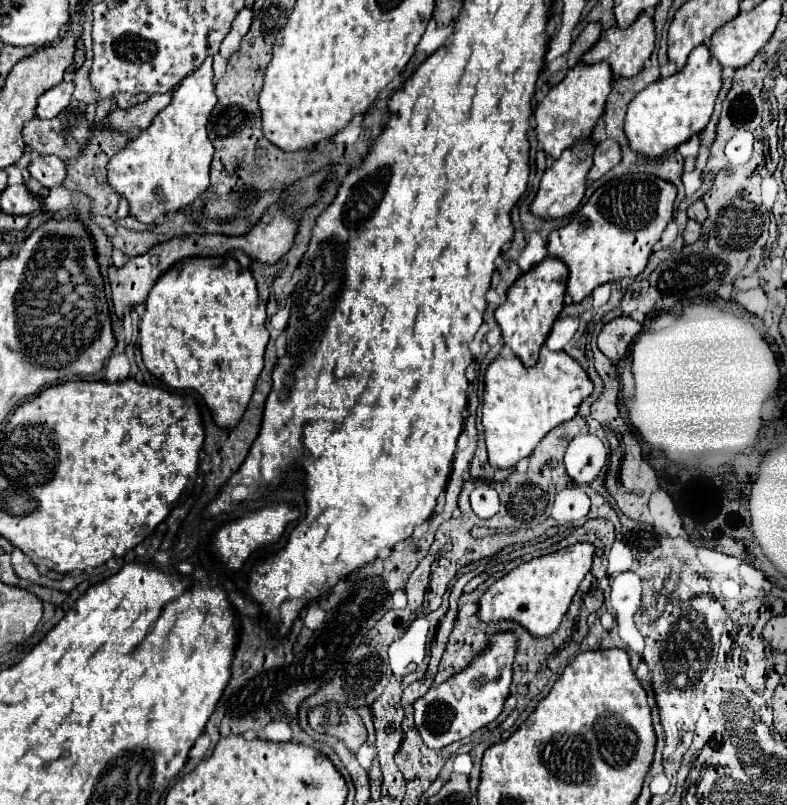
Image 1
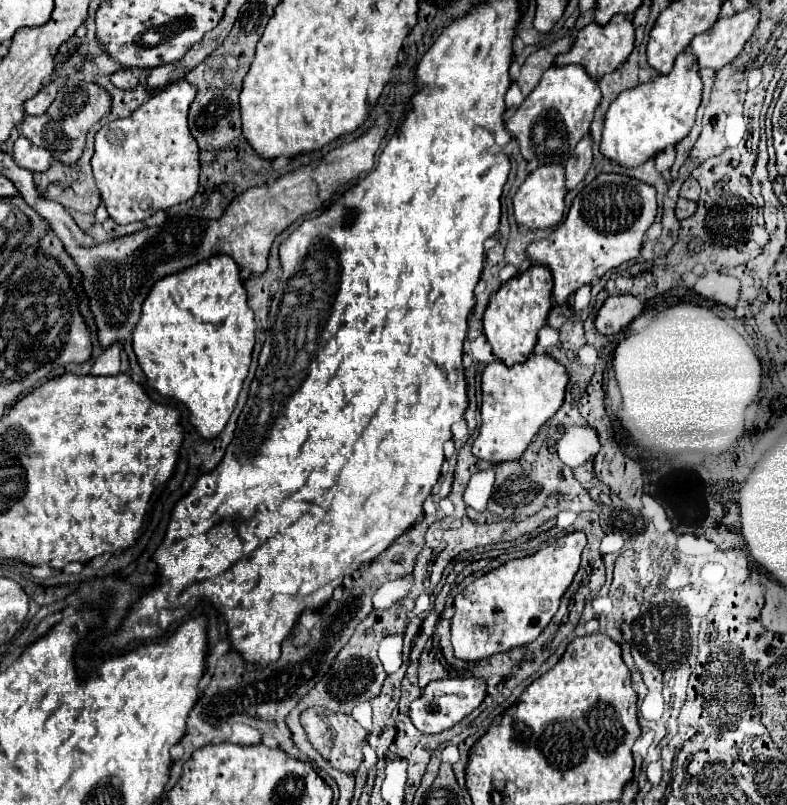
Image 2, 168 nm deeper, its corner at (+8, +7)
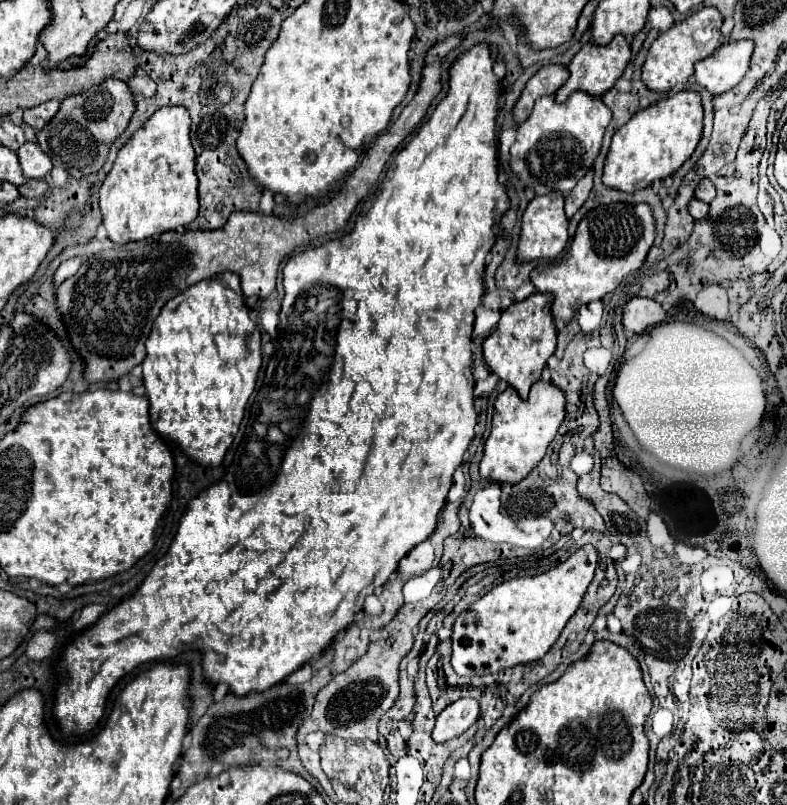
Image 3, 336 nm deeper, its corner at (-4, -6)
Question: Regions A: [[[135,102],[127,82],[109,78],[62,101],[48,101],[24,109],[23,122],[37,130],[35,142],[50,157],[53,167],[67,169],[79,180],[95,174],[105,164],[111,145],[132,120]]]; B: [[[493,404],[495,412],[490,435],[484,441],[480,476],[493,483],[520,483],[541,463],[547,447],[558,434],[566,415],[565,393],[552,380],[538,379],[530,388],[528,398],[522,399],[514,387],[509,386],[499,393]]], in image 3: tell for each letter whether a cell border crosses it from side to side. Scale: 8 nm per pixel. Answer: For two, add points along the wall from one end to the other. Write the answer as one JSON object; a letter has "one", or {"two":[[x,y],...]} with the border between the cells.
{"A":{"two":[[61,101],[57,112],[37,131]]},"B":"one"}

